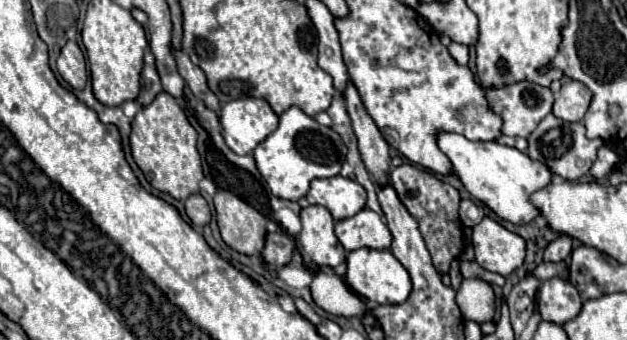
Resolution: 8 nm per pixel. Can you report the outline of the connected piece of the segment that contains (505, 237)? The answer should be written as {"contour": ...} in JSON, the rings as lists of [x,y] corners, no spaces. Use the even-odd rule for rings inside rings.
{"contour":[[[490,217],[472,227],[472,247],[480,267],[504,277],[514,273],[526,257],[526,241]]]}

